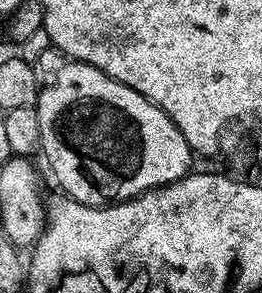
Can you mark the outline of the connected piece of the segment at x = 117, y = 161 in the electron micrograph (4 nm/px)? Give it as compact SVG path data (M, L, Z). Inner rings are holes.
M65 61L58 69L53 83L47 83L37 96L36 109L42 156L45 155L54 177L64 190L62 192L88 207L114 206L190 174L192 167L189 166L195 160L195 153L171 117L147 101L147 97L115 81L89 63Z

